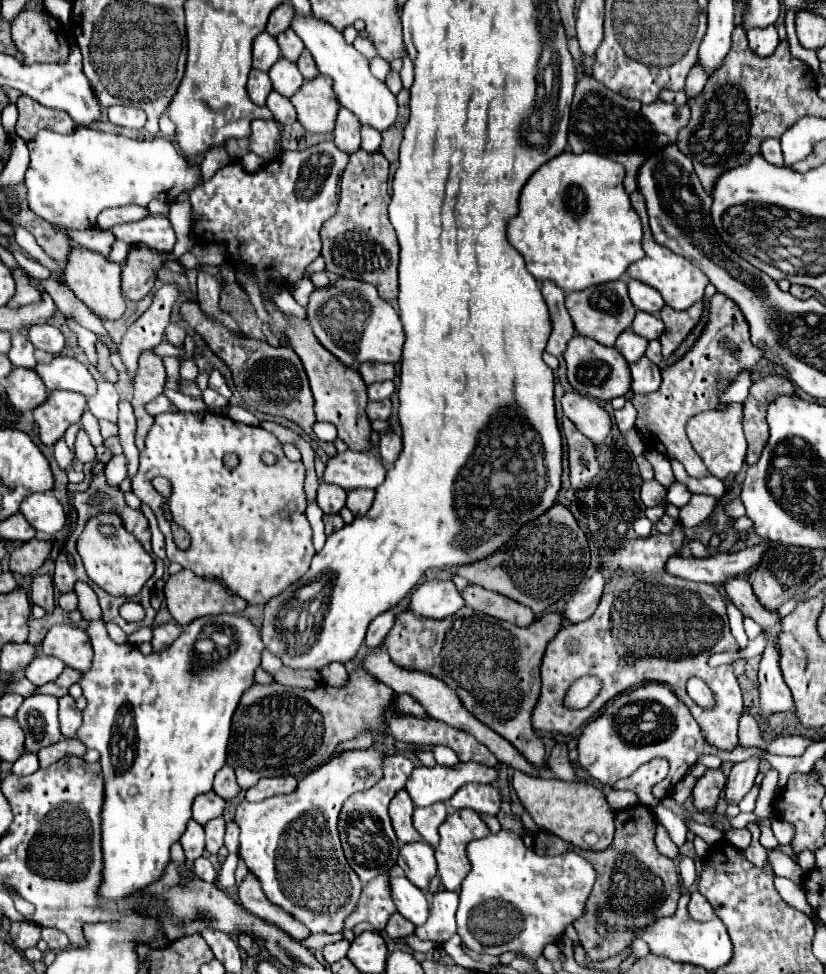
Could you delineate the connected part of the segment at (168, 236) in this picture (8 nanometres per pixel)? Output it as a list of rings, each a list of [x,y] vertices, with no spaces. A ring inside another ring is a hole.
[[[148,215],[140,221],[134,223],[124,223],[124,225],[116,225],[110,229],[116,239],[128,243],[128,245],[148,245],[154,249],[162,249],[162,251],[172,251],[174,243],[176,243],[176,235],[174,229],[170,225],[170,221],[166,217],[154,217]]]

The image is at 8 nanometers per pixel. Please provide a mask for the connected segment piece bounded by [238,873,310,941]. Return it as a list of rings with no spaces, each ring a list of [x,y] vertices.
[[[248,873],[246,879],[244,879],[244,883],[238,887],[238,897],[240,897],[242,907],[246,907],[248,911],[252,911],[260,919],[272,921],[274,925],[278,925],[280,929],[284,929],[286,933],[290,933],[296,941],[304,941],[310,935],[310,931],[300,921],[292,919],[278,905],[274,905],[274,903],[270,903],[266,899],[266,895],[260,889],[258,879],[252,873]]]

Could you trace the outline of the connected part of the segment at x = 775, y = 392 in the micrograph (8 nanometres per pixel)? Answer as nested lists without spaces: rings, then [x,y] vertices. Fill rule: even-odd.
[[[764,377],[750,387],[750,395],[744,401],[744,431],[748,437],[748,457],[746,463],[754,465],[770,437],[770,427],[766,421],[768,405],[780,395],[794,395],[792,383],[784,377]]]

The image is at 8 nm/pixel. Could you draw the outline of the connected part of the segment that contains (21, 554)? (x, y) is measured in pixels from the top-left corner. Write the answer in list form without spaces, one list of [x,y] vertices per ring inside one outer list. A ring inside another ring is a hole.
[[[38,539],[18,545],[10,553],[10,571],[30,575],[32,571],[44,565],[44,561],[50,557],[50,549],[52,549],[50,541],[38,541]]]

